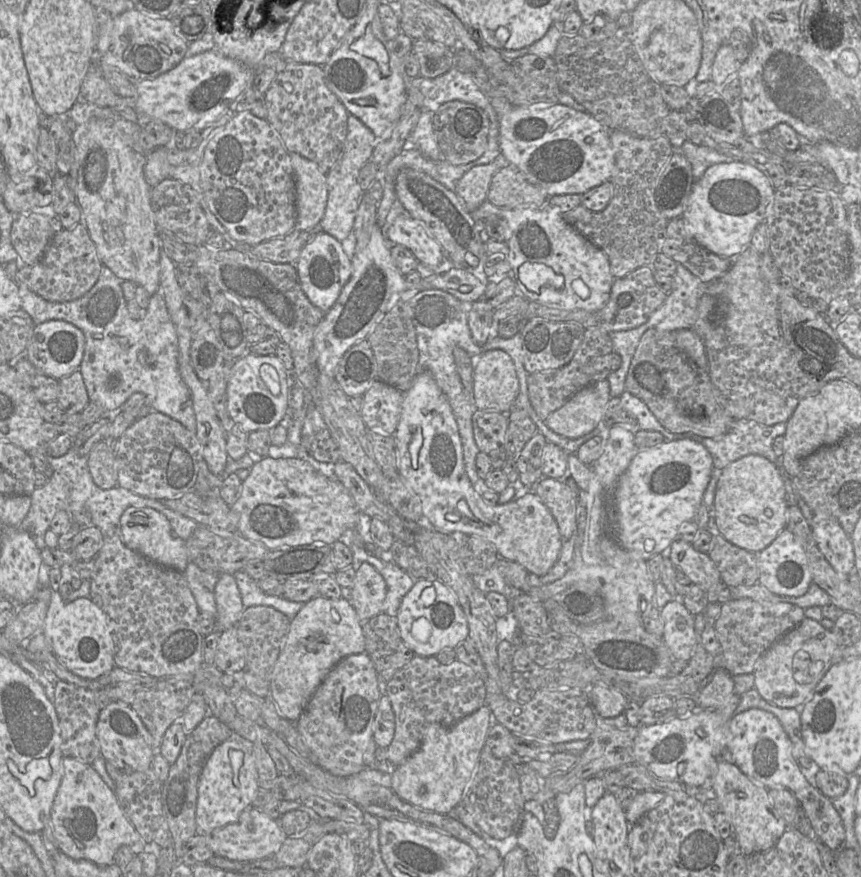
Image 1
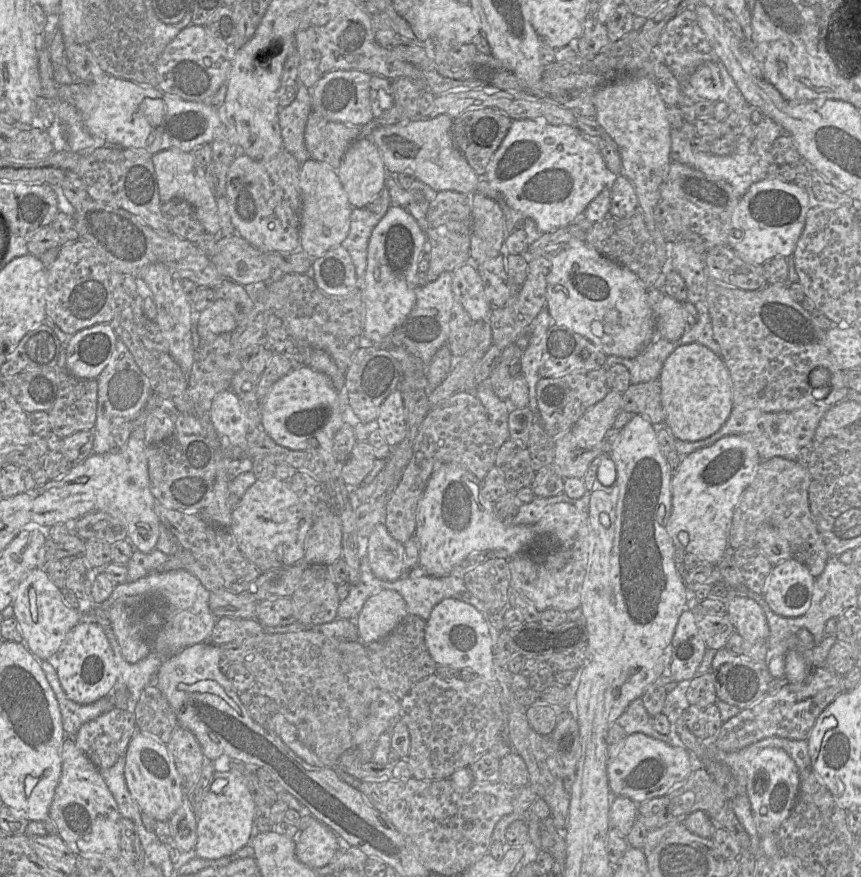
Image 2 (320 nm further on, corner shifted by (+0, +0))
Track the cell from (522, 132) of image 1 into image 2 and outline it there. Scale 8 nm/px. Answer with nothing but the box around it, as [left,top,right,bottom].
[485,117,618,233]

